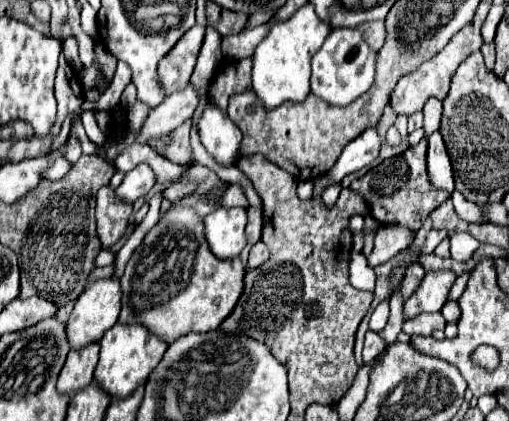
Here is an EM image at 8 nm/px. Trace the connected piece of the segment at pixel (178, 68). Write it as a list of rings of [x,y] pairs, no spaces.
[[[203,25],[191,27],[179,39],[175,49],[171,49],[171,53],[167,53],[167,57],[163,57],[163,61],[159,63],[159,77],[163,83],[165,95],[175,93],[175,91],[183,89],[183,85],[189,83],[201,43],[203,43],[203,37],[205,37]]]

